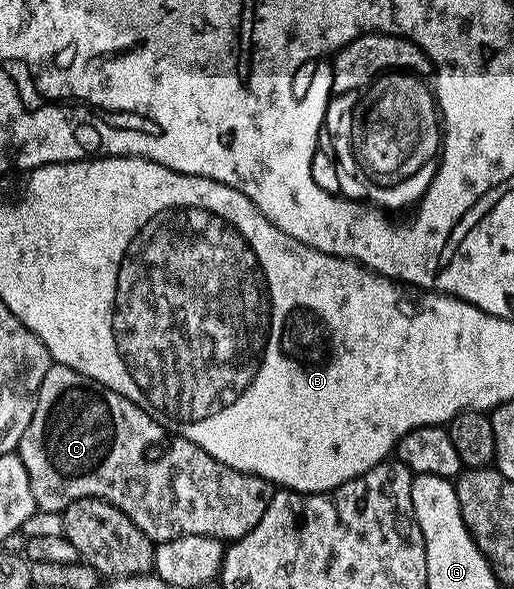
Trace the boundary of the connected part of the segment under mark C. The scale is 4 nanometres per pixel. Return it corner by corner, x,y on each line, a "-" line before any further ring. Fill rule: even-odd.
53,364
46,376
42,376
34,416
22,436
18,453
22,464
26,464
37,510
61,513
74,500
100,498
130,516
156,544
182,536
210,536
221,540
246,536
262,520
262,512
266,512
274,493
273,483
257,474
241,474
214,460
198,444
170,433
126,396
82,376
74,368
59,364

